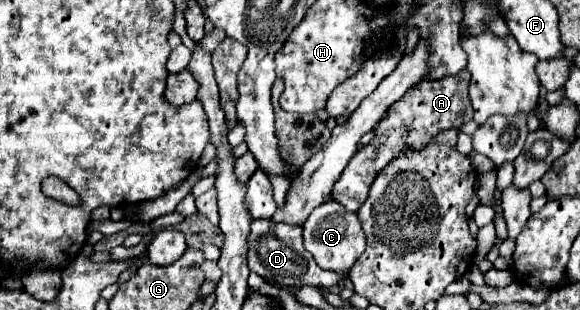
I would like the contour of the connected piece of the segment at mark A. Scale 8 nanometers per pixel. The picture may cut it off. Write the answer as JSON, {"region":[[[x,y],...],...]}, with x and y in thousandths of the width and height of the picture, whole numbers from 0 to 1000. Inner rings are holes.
{"region":[[[797,226],[793,239],[786,239],[779,252],[766,252],[759,265],[728,258],[717,277],[710,277],[710,290],[703,290],[703,303],[697,303],[697,316],[690,316],[683,335],[672,342],[669,368],[645,413],[645,432],[648,432],[645,452],[634,471],[621,477],[607,503],[607,516],[593,542],[590,568],[576,594],[572,639],[579,652],[586,652],[597,677],[614,684],[621,671],[621,658],[631,645],[634,606],[645,587],[648,561],[676,510],[683,510],[690,497],[690,484],[700,484],[700,471],[728,477],[755,426],[772,419],[772,413],[793,413],[797,400],[810,394],[814,387],[814,335],[807,316],[807,265],[810,265],[810,239],[807,239],[807,226]]]}

